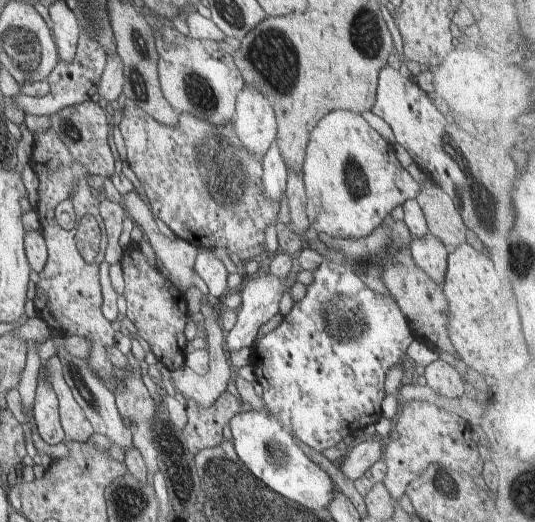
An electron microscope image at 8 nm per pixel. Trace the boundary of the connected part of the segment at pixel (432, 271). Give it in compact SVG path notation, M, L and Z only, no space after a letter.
M429 232L425 237L414 238L409 249L415 265L423 269L437 285L443 286L449 255L443 241Z

